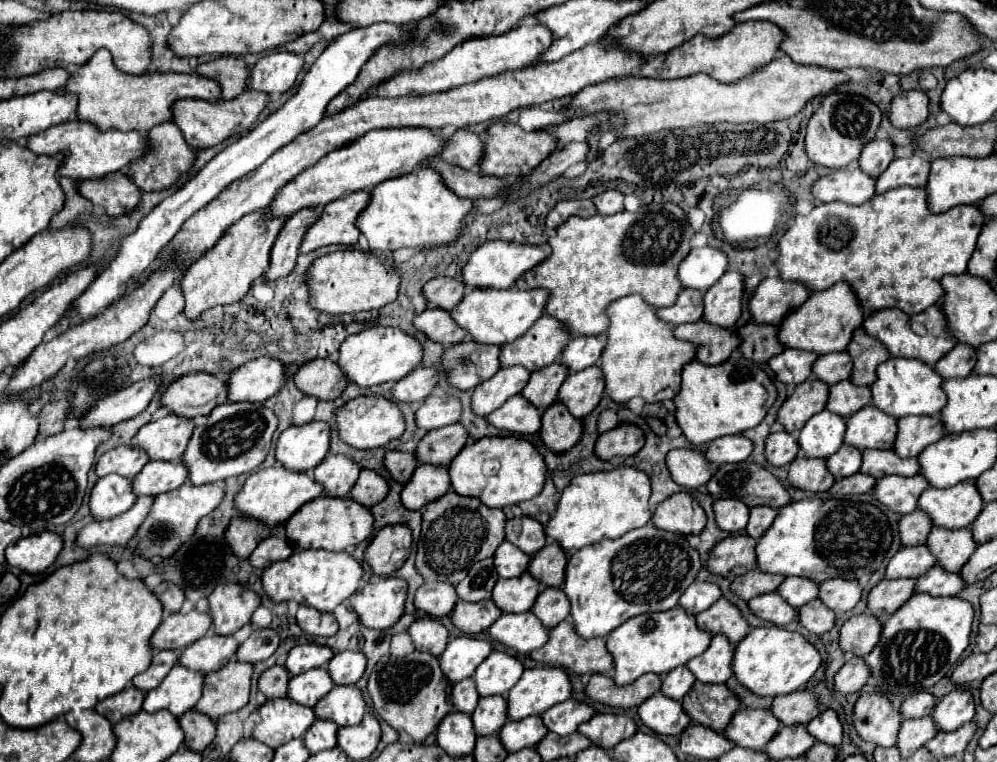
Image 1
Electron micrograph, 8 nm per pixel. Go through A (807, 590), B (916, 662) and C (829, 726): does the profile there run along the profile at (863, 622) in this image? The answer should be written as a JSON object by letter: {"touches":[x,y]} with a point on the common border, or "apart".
{"A":"apart","B":{"touches":[877,642]},"C":"apart"}

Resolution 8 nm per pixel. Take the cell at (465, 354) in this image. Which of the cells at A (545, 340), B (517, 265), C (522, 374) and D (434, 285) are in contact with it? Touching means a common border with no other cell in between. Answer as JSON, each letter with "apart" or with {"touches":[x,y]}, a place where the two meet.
{"A":{"touches":[499,357]},"B":"apart","C":{"touches":[486,379]},"D":"apart"}

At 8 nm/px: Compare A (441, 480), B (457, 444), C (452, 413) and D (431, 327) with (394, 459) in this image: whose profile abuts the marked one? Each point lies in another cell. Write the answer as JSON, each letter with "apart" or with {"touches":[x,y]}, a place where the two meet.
{"A":{"touches":[412,475]},"B":{"touches":[416,457]},"C":"apart","D":"apart"}

